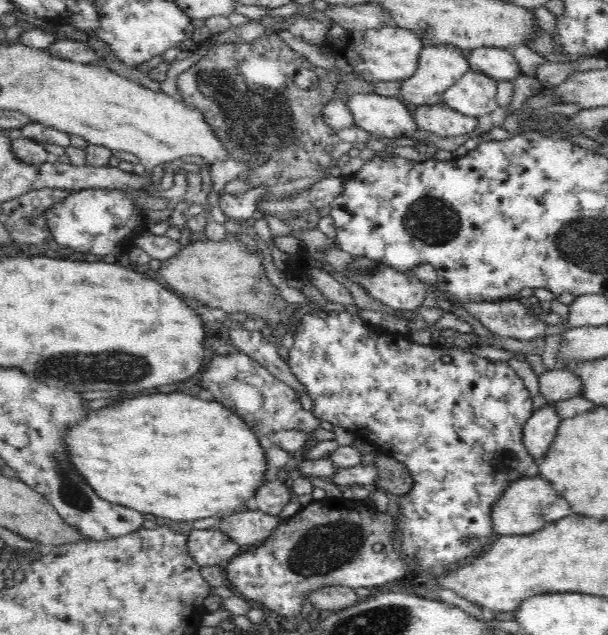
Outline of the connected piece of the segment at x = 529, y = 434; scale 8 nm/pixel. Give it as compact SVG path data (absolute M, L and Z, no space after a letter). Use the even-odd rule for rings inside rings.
M544 405L535 410L523 430L523 439L530 454L542 458L552 446L564 420L556 406Z

